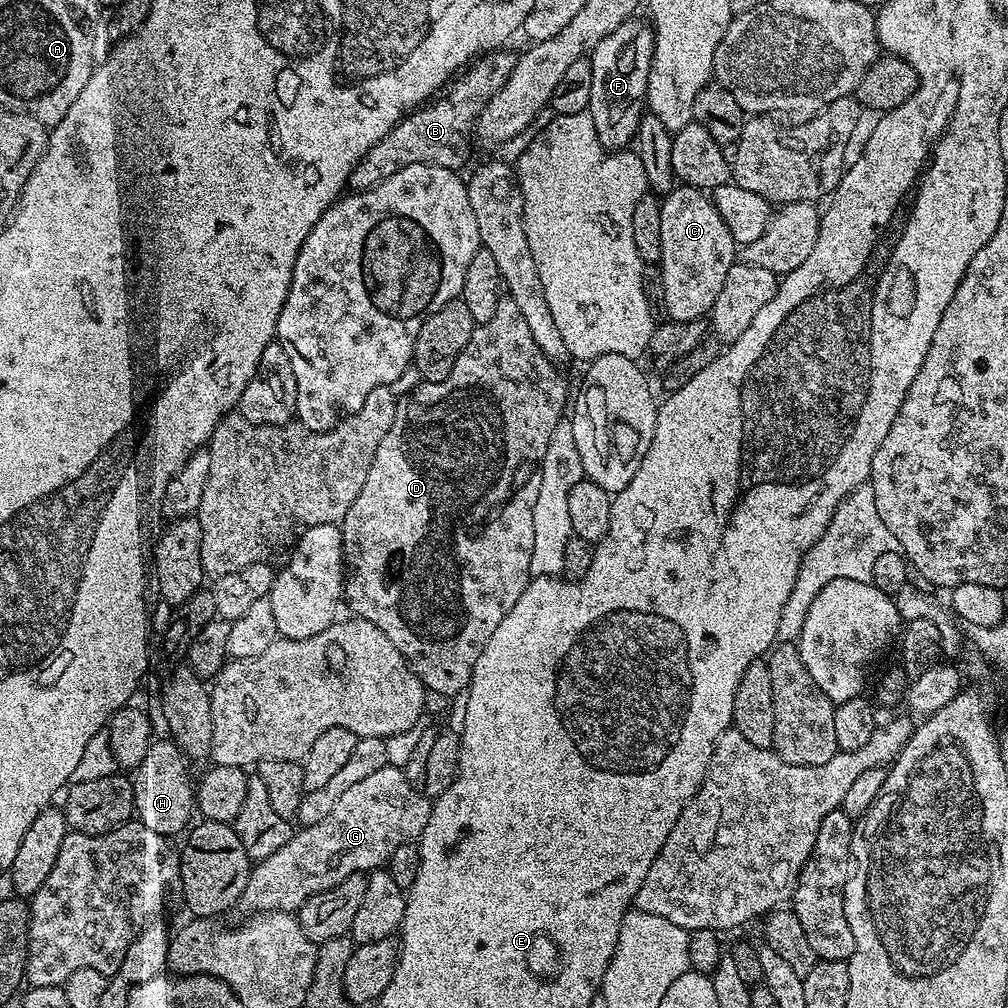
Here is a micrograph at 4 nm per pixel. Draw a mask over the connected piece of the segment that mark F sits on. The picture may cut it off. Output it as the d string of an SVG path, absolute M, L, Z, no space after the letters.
M629 18L595 44L590 52L592 85L586 111L594 118L601 144L620 150L633 143L648 99L654 32L647 23Z

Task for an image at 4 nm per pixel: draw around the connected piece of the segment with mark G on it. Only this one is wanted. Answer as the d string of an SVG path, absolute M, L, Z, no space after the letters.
M389 766L382 770L374 770L374 774L362 778L362 782L354 782L338 802L334 802L334 810L322 818L322 822L309 824L293 831L290 842L274 850L270 858L259 861L253 867L250 878L246 882L246 890L240 895L239 911L263 914L270 912L295 913L311 896L338 886L355 872L369 873L379 869L403 844L419 841L424 832L426 822L432 813L432 800L418 794L414 786L410 786L403 767Z

